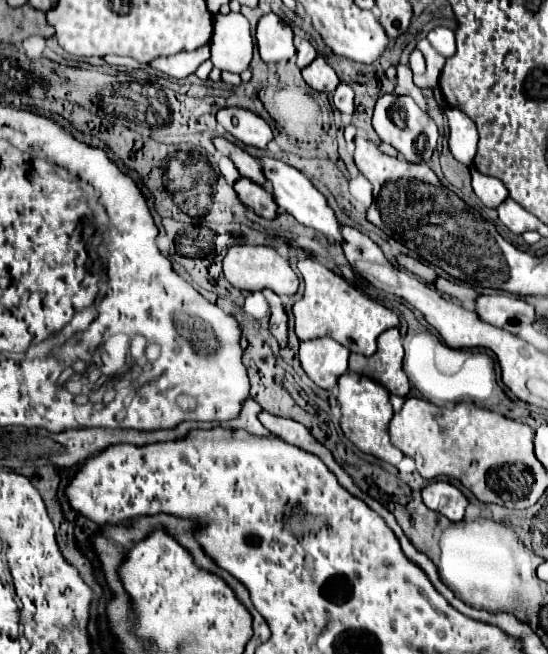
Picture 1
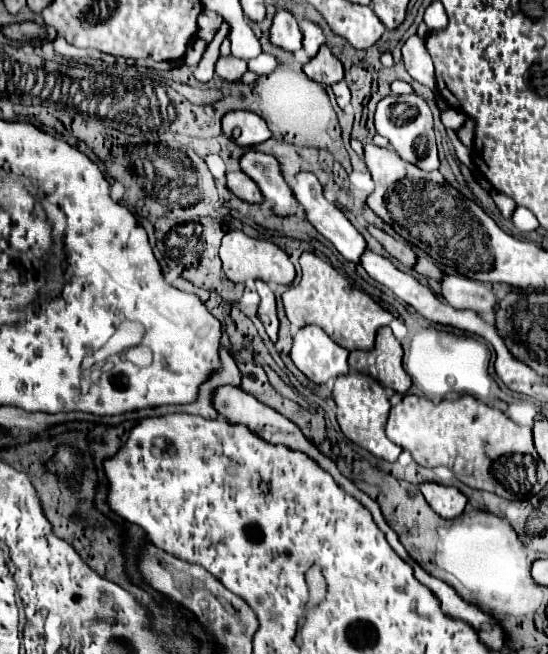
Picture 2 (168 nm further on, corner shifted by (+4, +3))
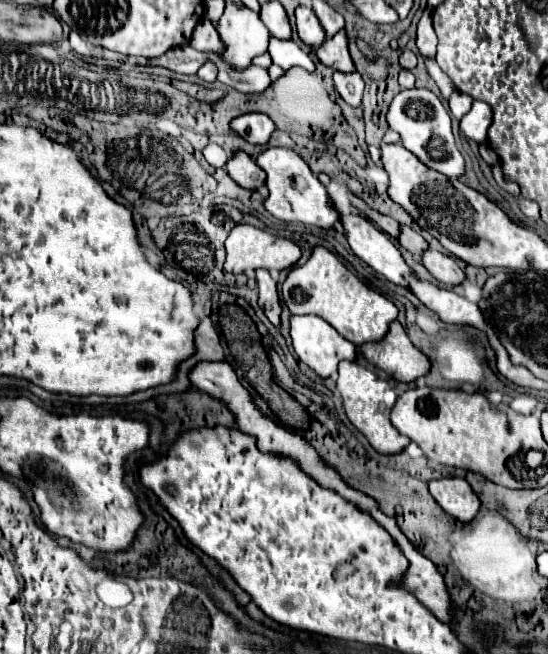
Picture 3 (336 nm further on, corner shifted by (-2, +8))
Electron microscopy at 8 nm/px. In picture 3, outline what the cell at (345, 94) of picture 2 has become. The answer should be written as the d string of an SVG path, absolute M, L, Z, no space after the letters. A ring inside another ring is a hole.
M334 71L334 85L336 85L336 91L340 93L340 97L348 105L352 105L352 107L360 107L362 105L364 81L362 81L362 77L360 77L358 71L354 71L354 73Z

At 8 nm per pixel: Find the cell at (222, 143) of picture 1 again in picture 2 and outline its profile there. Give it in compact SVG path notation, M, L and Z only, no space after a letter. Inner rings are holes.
M248 150L240 158L240 170L258 184L264 198L274 202L274 214L278 216L302 214L274 156Z

